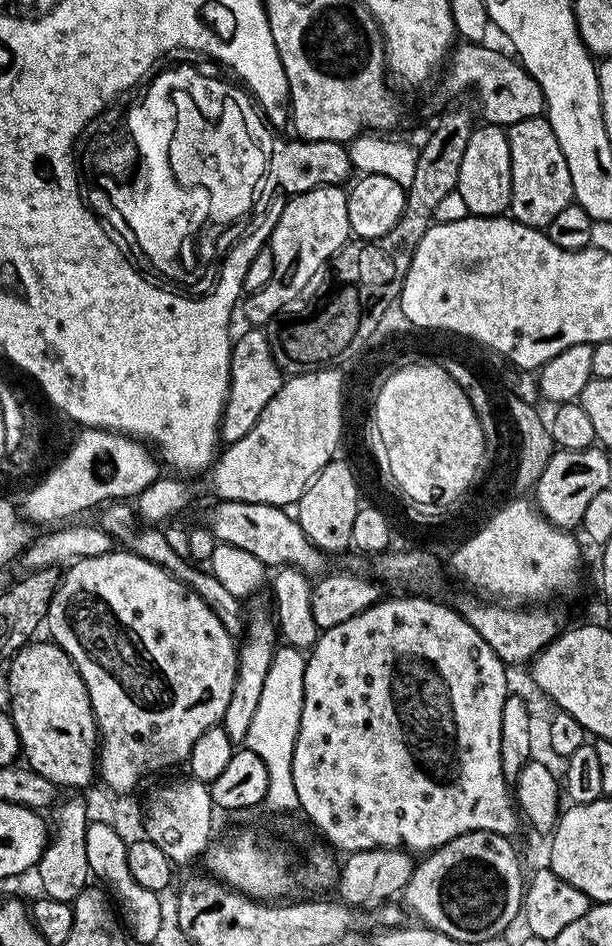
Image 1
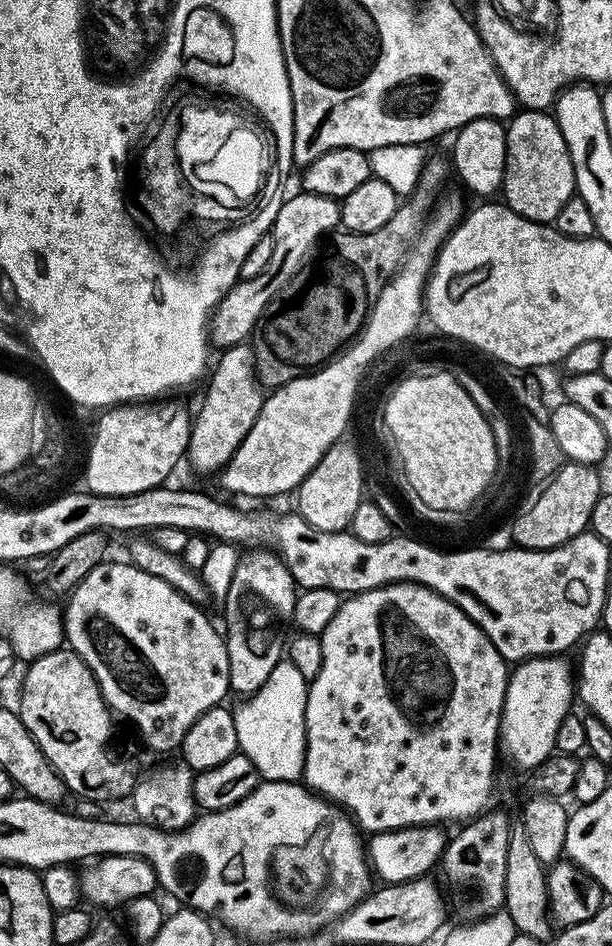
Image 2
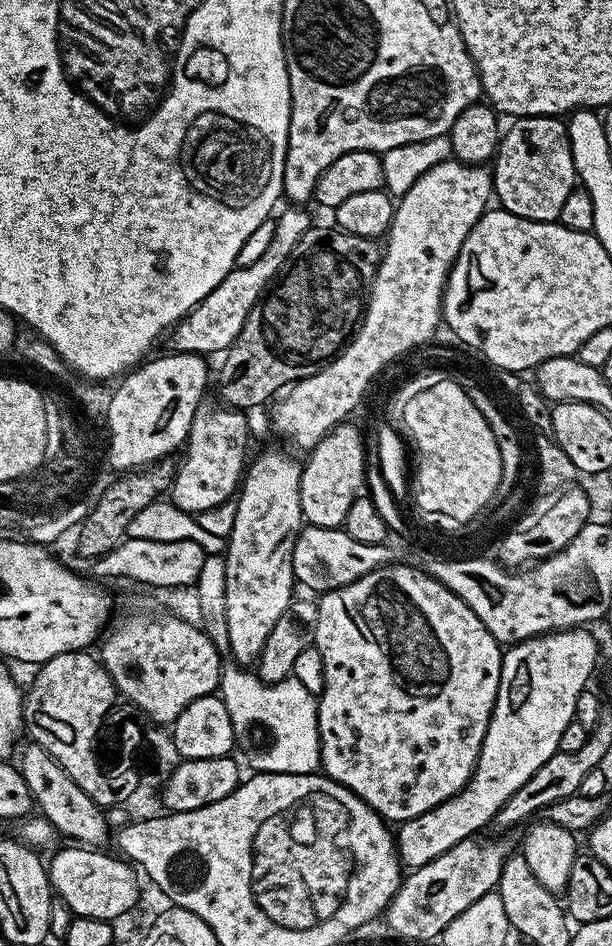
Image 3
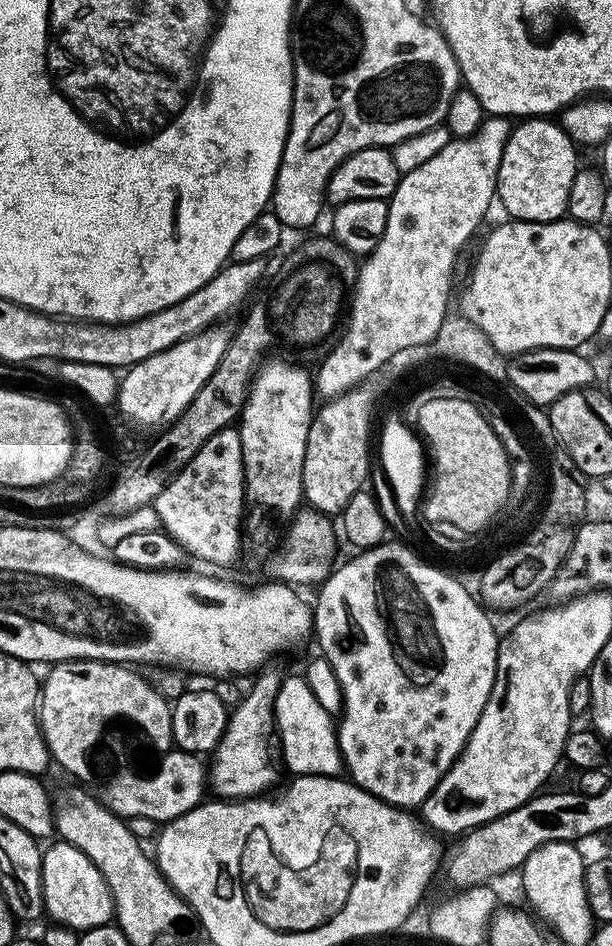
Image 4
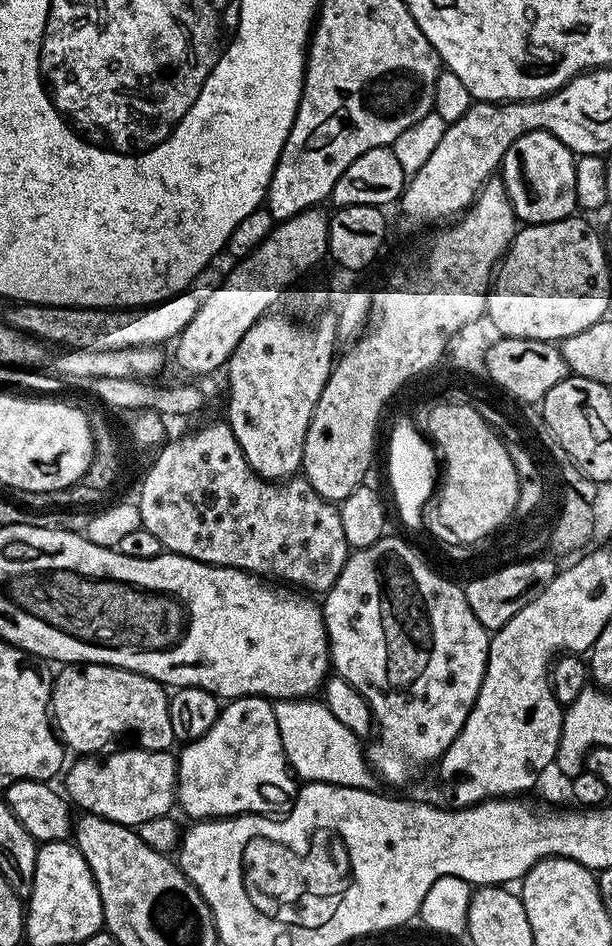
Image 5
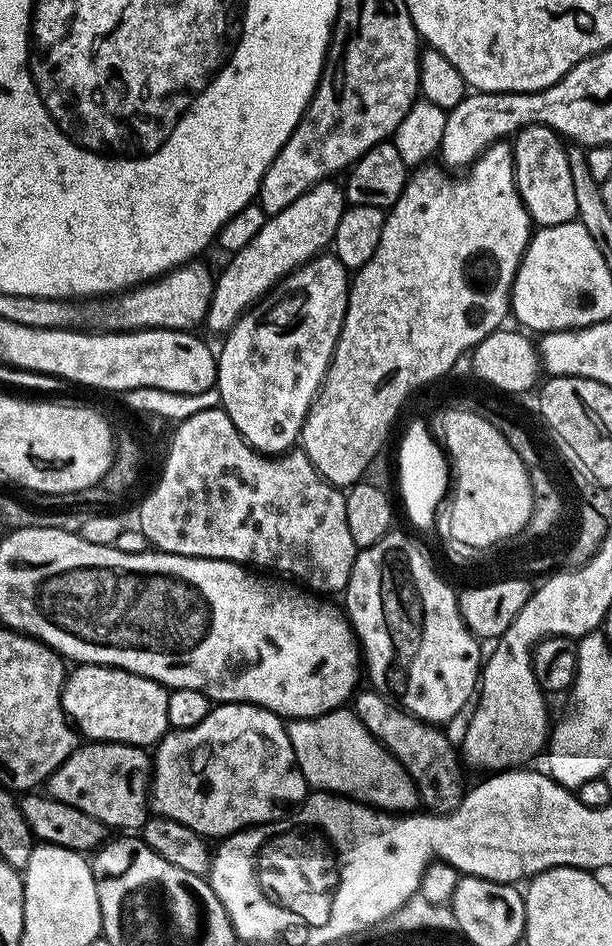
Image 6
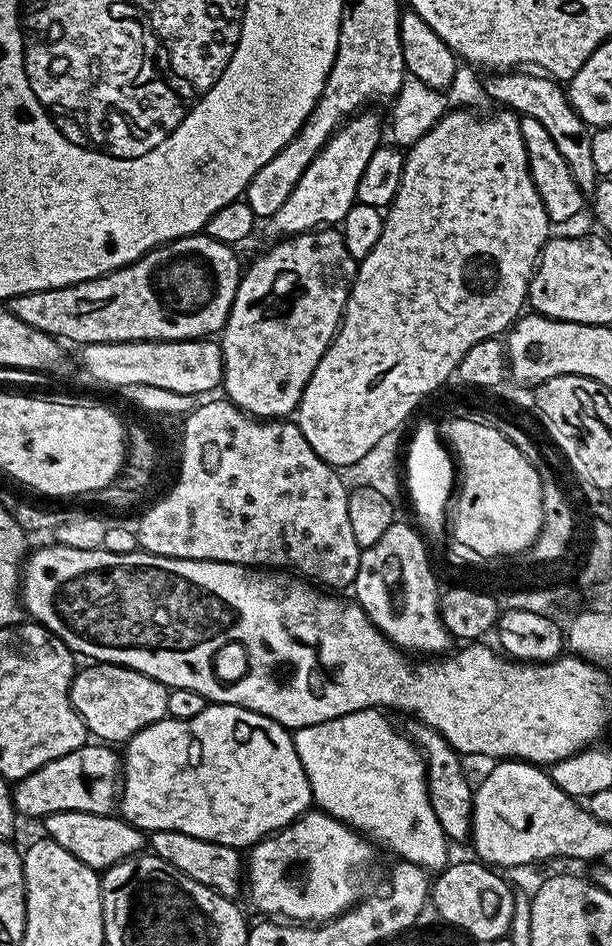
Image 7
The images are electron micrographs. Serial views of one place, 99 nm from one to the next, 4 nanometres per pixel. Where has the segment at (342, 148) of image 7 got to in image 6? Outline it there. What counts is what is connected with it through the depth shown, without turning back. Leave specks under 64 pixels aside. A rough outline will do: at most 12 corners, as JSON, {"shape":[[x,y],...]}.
{"shape":[[332,178],[265,219],[215,277],[206,328],[226,334],[331,245]]}

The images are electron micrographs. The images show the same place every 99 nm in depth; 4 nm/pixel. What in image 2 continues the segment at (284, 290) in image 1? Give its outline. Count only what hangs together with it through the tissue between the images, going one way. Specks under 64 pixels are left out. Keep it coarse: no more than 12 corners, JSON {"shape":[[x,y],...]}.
{"shape":[[301,191],[281,203],[274,254],[218,302],[210,340],[245,343],[262,310],[340,224],[340,205]]}

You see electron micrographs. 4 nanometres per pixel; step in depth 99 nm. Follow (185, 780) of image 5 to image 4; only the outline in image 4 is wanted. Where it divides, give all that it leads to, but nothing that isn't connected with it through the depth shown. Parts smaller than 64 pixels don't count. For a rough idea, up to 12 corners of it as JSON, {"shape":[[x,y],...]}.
{"shape":[[259,669],[207,769],[225,800],[276,780],[268,757],[282,672]]}

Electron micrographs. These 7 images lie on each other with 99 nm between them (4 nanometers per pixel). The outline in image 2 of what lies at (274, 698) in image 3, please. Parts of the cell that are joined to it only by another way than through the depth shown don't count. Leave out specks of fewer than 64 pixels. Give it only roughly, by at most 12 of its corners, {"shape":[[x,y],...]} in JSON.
{"shape":[[281,659],[235,709],[264,780],[304,775],[309,681]]}

